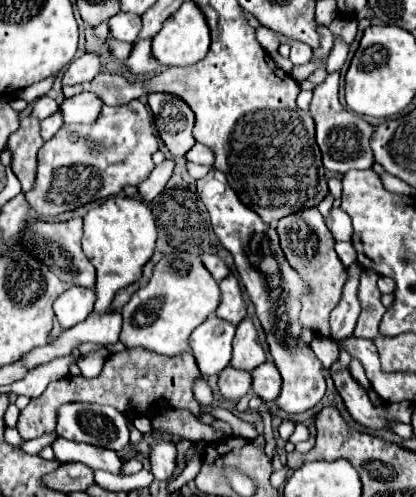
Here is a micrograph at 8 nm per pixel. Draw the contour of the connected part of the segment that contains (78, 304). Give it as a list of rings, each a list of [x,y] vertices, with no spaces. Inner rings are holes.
[[[81,286],[67,288],[53,304],[55,316],[63,328],[71,328],[79,322],[83,322],[95,304],[95,292]]]

